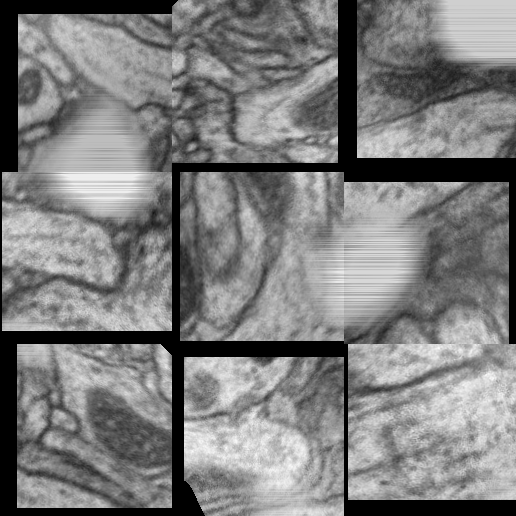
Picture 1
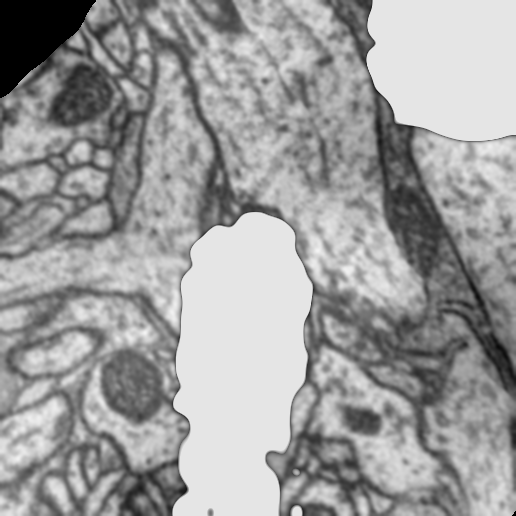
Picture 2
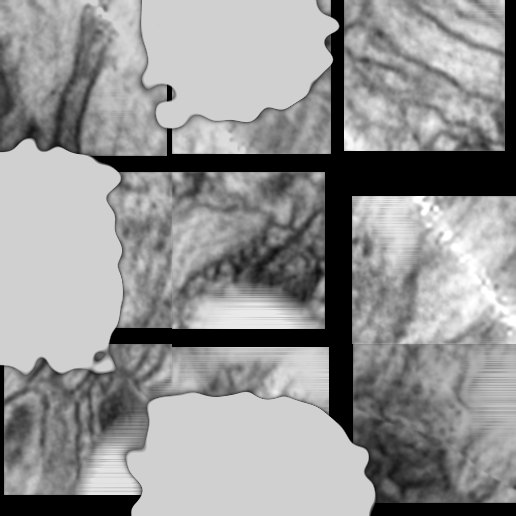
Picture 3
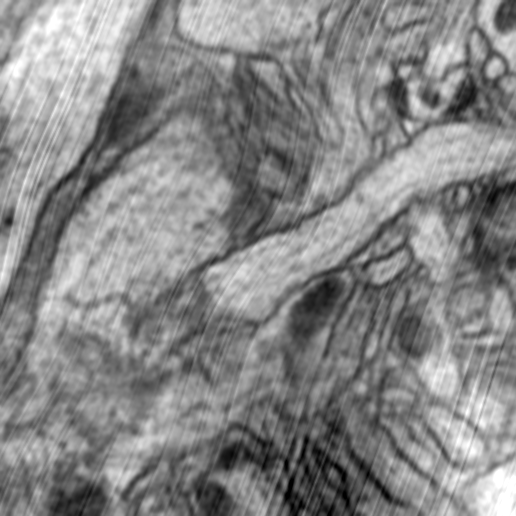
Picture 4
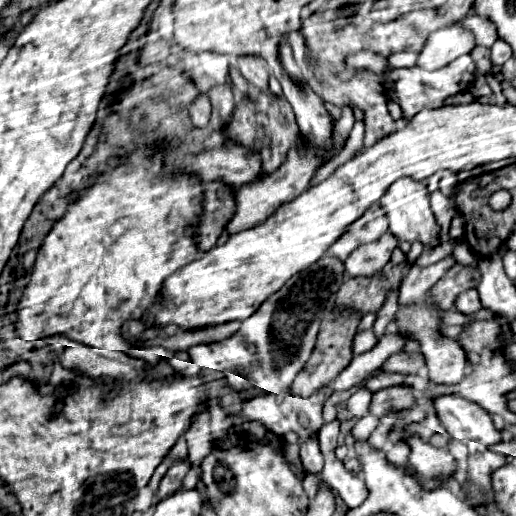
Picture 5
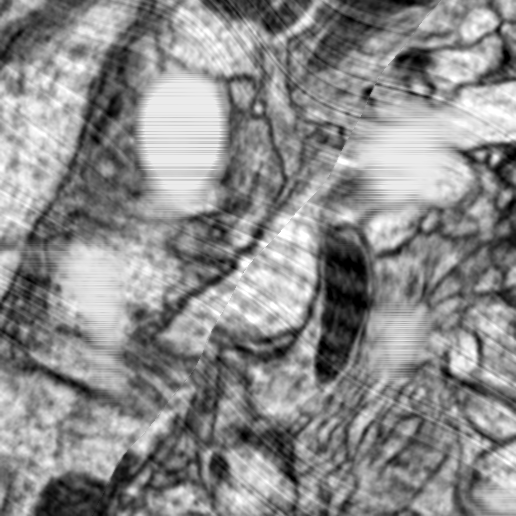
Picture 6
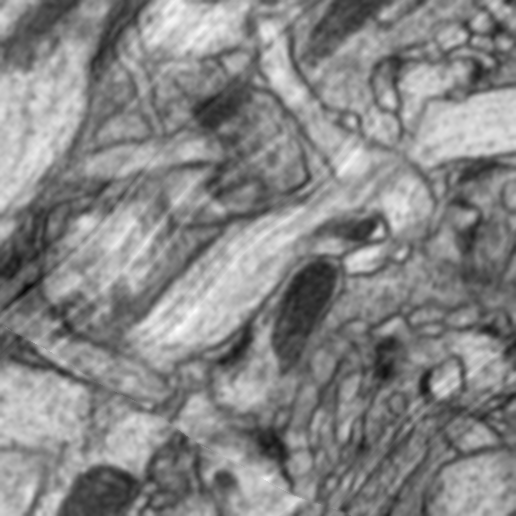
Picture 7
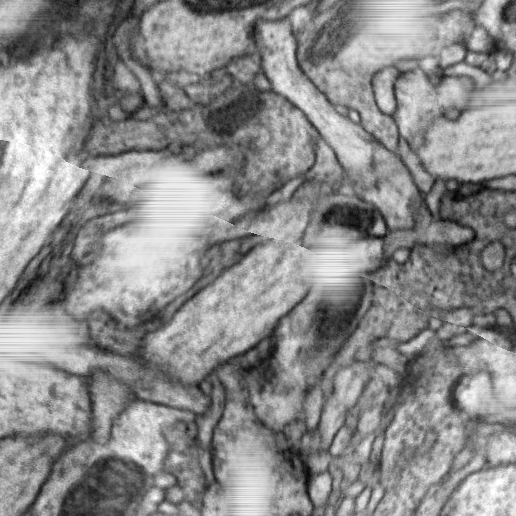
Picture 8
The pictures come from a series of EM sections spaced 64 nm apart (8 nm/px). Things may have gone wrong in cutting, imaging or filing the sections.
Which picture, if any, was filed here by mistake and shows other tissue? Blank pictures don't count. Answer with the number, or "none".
none

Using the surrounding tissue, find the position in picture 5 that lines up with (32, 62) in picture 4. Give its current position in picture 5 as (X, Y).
(20, 70)

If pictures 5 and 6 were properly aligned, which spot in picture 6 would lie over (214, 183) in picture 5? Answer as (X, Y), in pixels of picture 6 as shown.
(197, 216)

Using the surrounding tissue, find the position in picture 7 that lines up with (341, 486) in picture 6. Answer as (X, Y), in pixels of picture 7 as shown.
(337, 489)

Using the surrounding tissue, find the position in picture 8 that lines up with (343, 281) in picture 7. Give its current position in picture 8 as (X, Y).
(374, 291)

